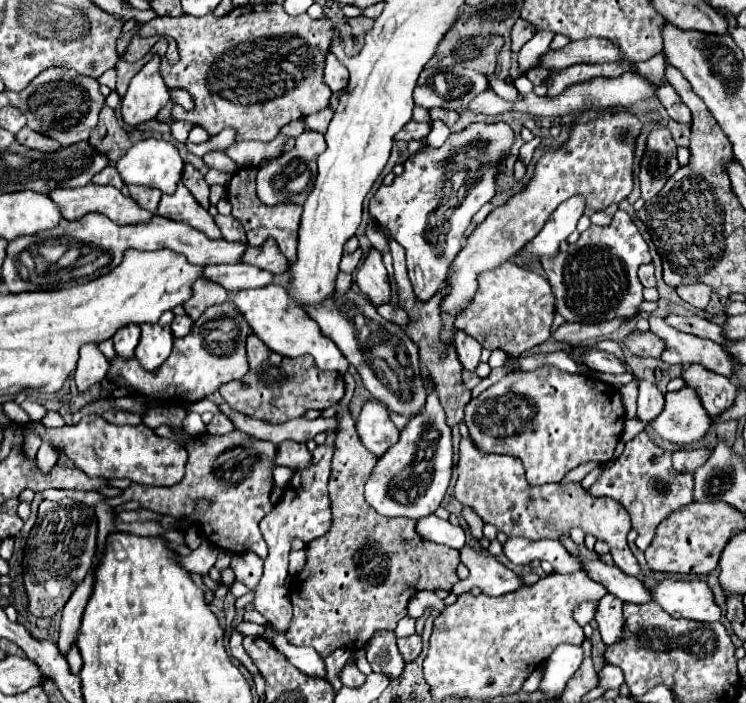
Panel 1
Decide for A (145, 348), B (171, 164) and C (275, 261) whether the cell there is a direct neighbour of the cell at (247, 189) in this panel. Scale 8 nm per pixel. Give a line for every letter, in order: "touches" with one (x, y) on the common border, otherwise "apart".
A: apart
B: apart
C: touches (276, 246)

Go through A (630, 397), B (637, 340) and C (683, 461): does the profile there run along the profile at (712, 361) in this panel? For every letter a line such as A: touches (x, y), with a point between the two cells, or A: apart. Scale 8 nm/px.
A: apart
B: touches (661, 339)
C: apart

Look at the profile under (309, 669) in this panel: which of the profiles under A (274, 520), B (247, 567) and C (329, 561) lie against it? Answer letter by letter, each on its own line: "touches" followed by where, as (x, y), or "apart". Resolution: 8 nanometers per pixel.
A: touches (275, 628)
B: apart
C: touches (304, 646)

